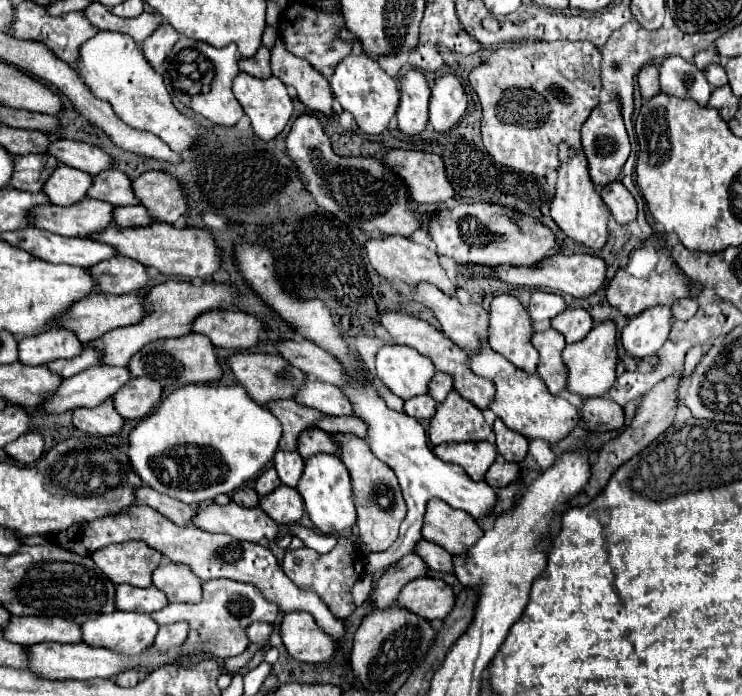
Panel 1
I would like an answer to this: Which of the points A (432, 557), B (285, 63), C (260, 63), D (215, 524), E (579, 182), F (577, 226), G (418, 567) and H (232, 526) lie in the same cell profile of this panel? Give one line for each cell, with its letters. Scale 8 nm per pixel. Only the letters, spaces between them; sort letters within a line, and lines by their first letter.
A
B
C
D H
E F
G

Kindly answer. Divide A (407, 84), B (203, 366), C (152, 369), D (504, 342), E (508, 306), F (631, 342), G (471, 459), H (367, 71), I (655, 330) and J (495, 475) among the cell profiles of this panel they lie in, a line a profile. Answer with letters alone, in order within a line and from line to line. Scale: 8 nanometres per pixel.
A
B C
D E
F I
G
H
J

